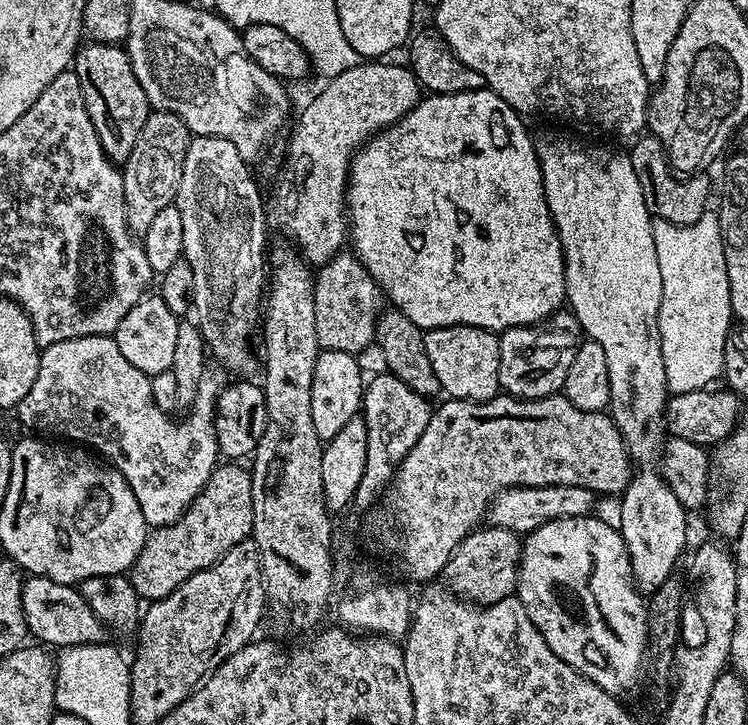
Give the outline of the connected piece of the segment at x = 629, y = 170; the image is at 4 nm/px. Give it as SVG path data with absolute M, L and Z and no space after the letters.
M536 132L534 136L536 157L542 170L542 182L548 209L564 251L564 295L566 304L576 313L580 323L581 333L587 339L598 342L602 350L606 350L606 366L610 378L610 415L622 434L624 444L628 447L628 454L633 461L661 459L666 439L666 413L668 411L668 383L666 382L666 366L662 362L662 342L658 334L658 310L662 302L662 274L658 271L658 253L654 250L654 233L652 221L654 219L646 206L646 198L642 198L642 185L638 183L638 174L634 174L631 155L627 151L615 152L612 148L603 148L600 144L583 144L572 136L555 136L552 132Z

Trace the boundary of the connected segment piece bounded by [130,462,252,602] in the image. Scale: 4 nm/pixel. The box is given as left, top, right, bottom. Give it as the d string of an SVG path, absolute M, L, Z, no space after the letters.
M236 462L221 463L210 474L206 486L195 498L188 502L188 509L183 516L172 524L161 528L152 528L149 531L146 542L138 554L138 558L132 563L130 579L137 596L141 601L151 602L166 598L186 578L214 566L220 561L229 550L238 546L243 540L249 539L252 535L252 474L247 467Z

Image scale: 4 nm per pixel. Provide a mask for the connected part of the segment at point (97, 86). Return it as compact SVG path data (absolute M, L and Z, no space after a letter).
M85 43L76 53L74 70L82 86L86 114L90 114L90 122L94 122L102 150L113 164L123 165L124 160L130 158L130 150L134 150L134 142L142 126L146 126L150 111L146 90L142 90L138 78L134 78L127 51L118 44Z

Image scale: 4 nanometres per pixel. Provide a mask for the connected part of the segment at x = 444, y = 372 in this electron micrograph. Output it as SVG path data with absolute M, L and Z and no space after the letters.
M455 324L445 328L429 328L425 331L426 354L434 374L438 374L443 395L453 400L492 400L500 392L498 382L497 333L487 328L475 328L465 324Z

